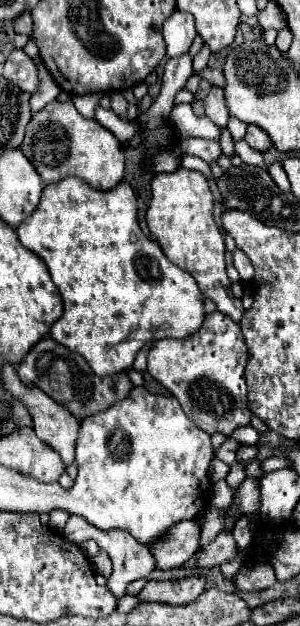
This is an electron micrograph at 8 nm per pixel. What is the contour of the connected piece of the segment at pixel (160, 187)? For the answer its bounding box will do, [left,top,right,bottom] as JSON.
[147,168,243,322]

